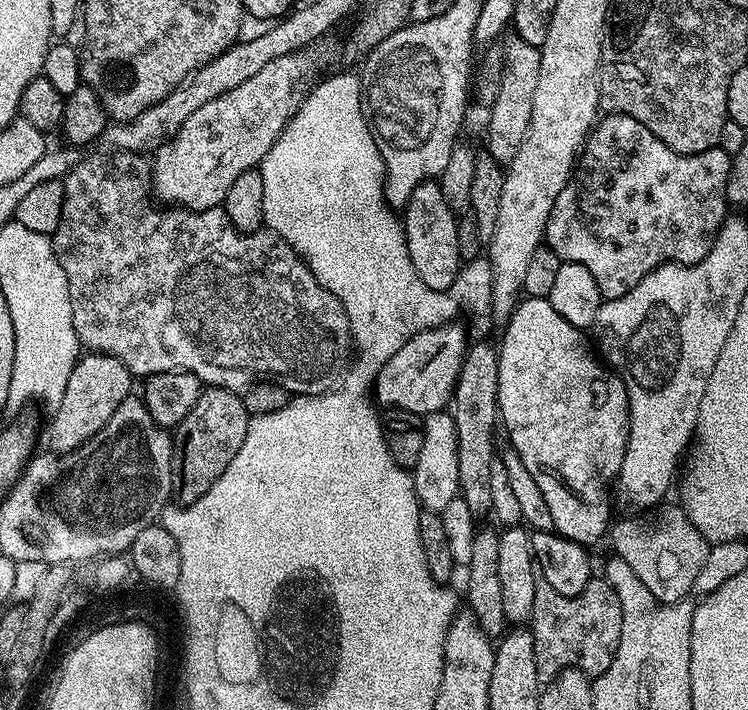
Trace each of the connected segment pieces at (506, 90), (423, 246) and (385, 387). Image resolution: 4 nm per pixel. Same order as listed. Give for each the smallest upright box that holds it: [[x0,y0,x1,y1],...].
[[487,34,540,166],[402,183,462,292],[374,322,470,418]]

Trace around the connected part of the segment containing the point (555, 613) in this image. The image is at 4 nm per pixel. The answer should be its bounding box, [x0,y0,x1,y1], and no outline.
[530,574,620,681]

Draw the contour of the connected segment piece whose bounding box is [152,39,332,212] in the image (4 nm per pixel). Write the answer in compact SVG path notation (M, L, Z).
M327 39L316 40L313 44L299 48L294 54L282 54L282 58L266 62L266 66L262 66L262 70L254 74L254 78L242 82L242 86L234 86L234 90L194 110L194 114L186 118L179 132L167 144L161 144L155 149L152 160L152 191L155 199L168 206L189 208L192 212L221 207L234 178L261 163L291 117L299 110L310 88L308 75L322 71L328 64L328 55L332 52L328 43Z

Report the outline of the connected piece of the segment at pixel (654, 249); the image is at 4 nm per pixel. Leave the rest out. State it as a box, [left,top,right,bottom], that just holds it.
[544,112,732,300]

